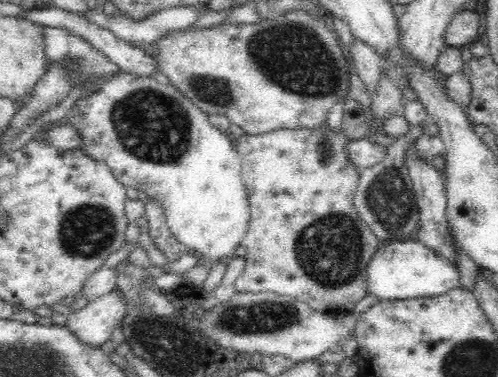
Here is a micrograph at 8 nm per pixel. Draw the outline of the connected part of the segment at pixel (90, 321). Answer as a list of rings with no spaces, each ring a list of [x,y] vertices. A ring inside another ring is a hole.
[[[119,288],[103,296],[91,297],[85,307],[67,316],[66,327],[87,344],[101,347],[125,316],[126,300]]]

